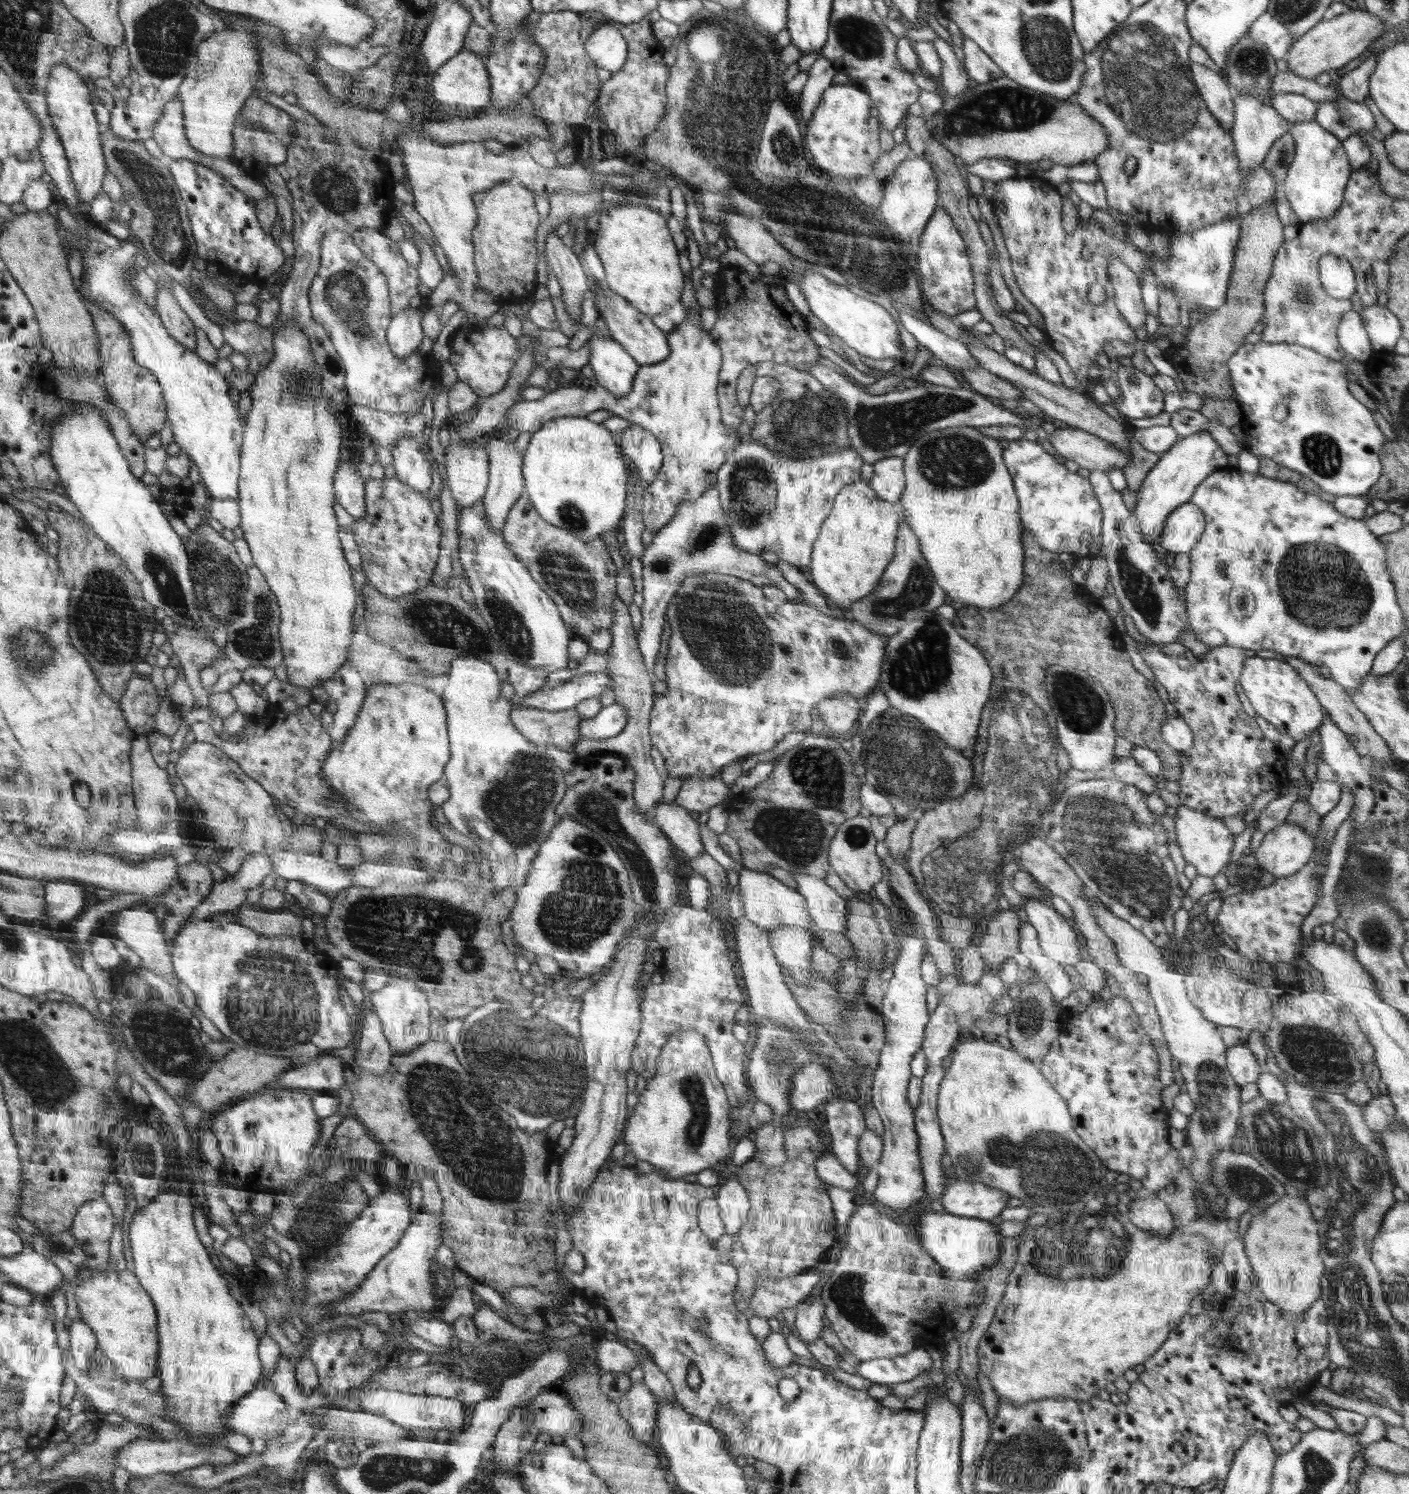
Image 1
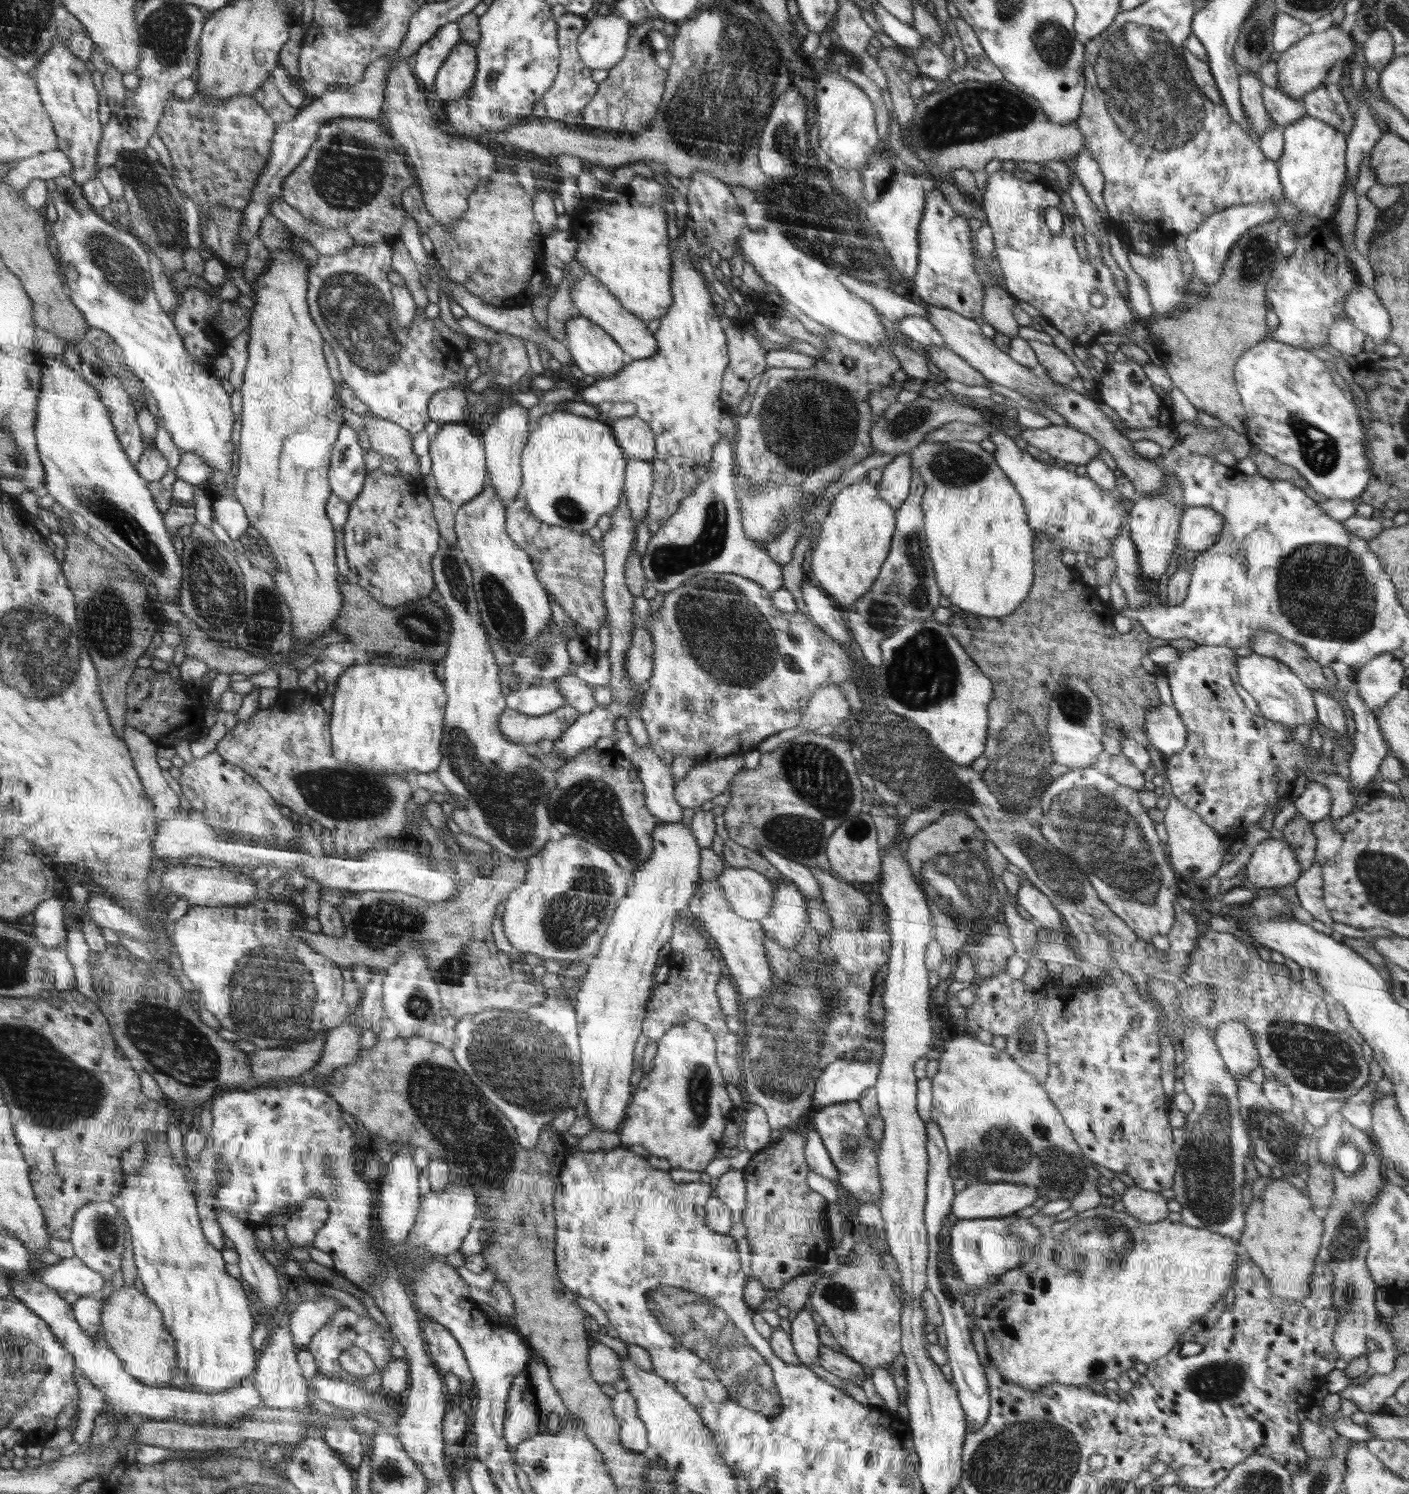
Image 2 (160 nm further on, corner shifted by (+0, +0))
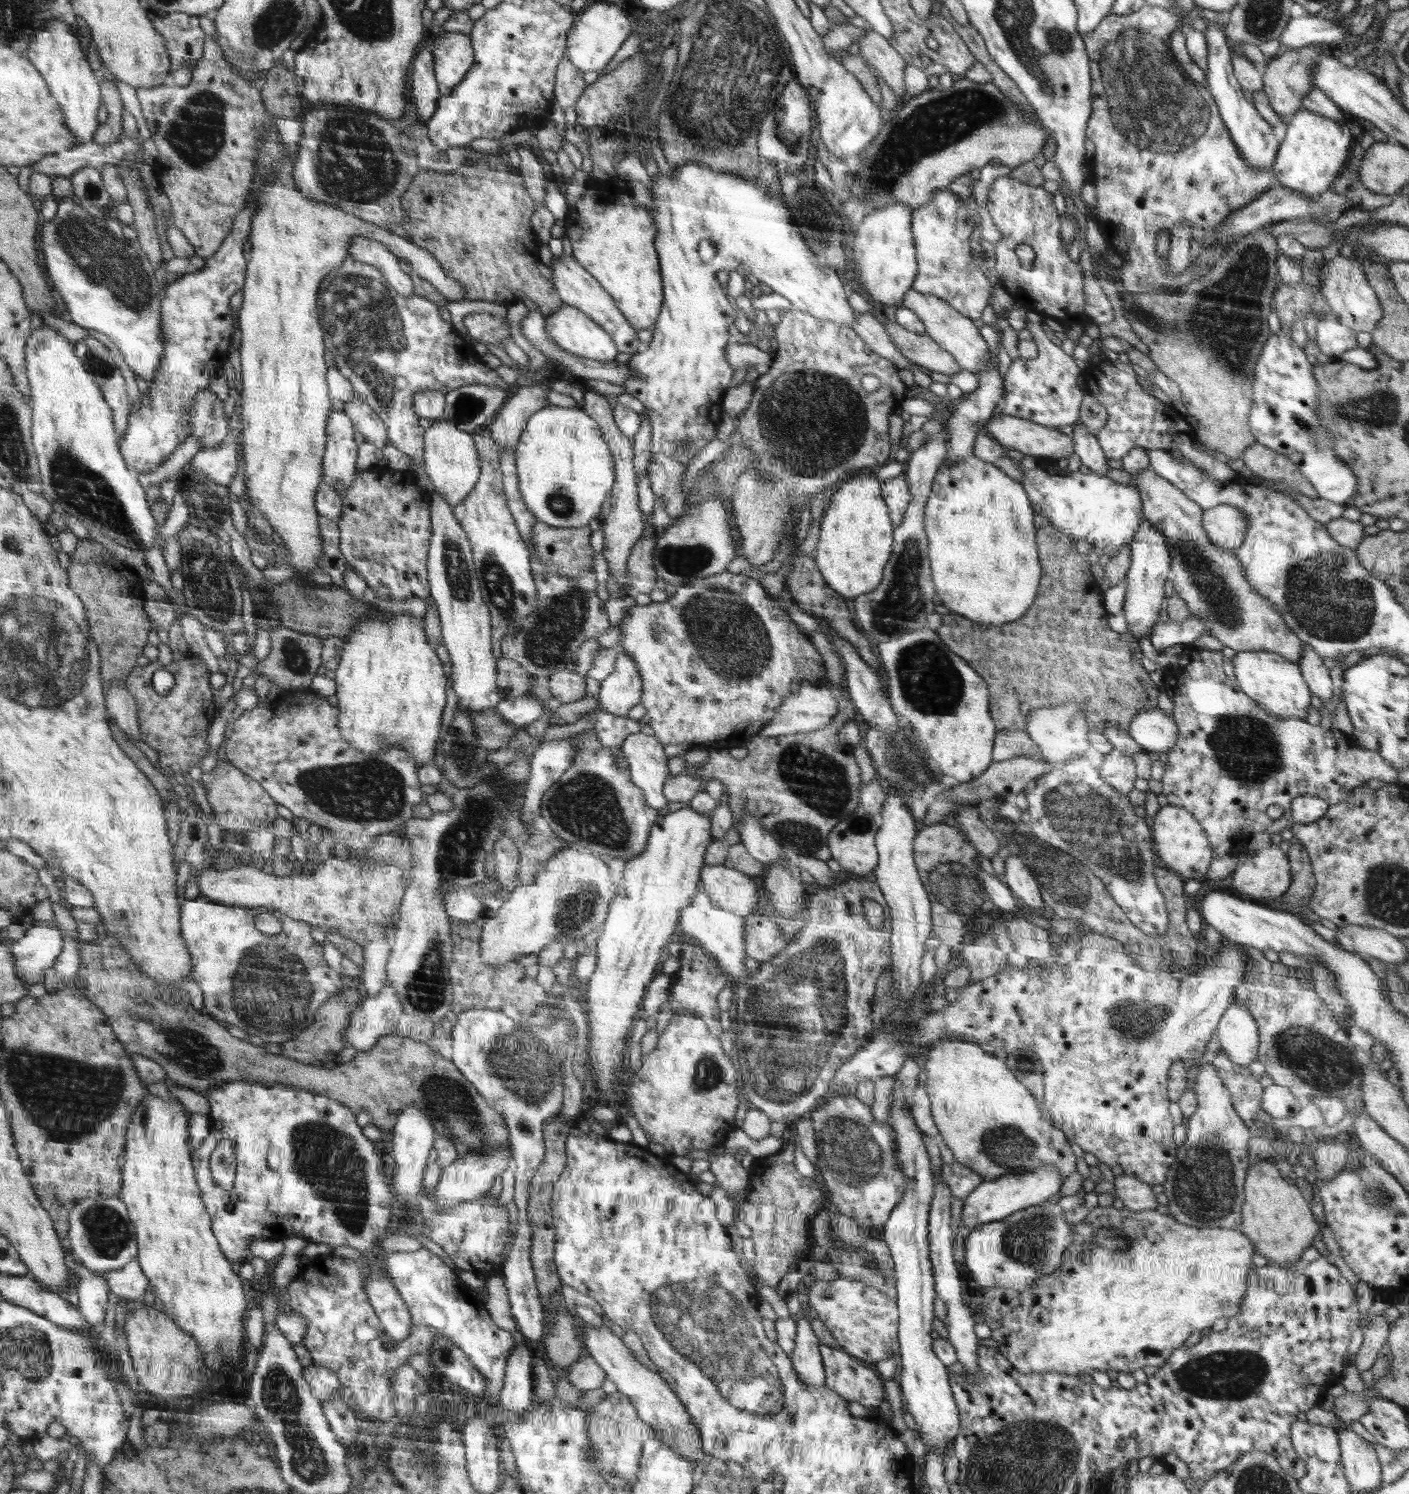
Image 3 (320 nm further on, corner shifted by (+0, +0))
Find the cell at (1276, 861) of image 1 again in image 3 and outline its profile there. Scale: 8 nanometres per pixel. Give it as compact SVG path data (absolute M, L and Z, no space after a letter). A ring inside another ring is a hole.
M1270 845L1251 852L1231 874L1231 892L1253 901L1275 900L1289 890L1289 857L1280 847Z

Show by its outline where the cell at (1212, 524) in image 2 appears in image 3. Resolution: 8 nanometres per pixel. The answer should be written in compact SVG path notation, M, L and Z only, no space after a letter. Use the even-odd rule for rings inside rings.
M1219 504L1205 509L1202 526L1206 531L1208 542L1224 550L1234 552L1238 549L1249 529L1247 516L1235 506Z

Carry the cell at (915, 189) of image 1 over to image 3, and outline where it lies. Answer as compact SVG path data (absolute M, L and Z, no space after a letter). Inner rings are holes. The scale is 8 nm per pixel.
M897 202L894 206L888 206L882 211L874 211L868 214L859 224L855 232L855 239L851 244L851 262L853 262L853 276L861 285L862 294L885 305L889 310L900 306L904 296L913 288L913 281L917 276L916 243L912 231L913 211L903 202Z

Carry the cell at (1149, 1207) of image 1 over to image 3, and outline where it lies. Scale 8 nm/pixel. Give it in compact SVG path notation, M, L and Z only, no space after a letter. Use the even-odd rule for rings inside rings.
M1122 1174L1114 1180L1115 1194L1131 1211L1154 1210L1158 1206L1152 1186L1134 1176Z

